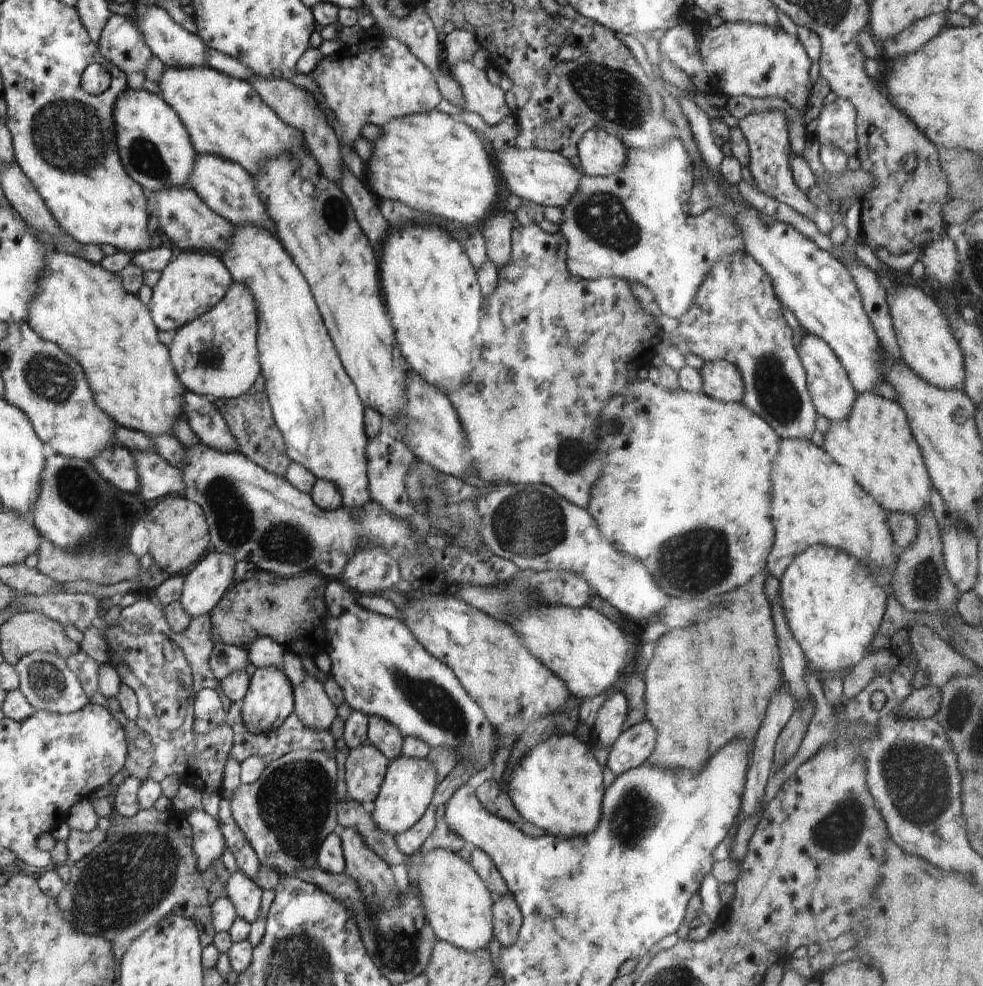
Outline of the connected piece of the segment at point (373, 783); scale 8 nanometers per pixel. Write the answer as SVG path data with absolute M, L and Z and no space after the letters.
M360 744L346 758L347 795L363 805L374 803L378 796L389 761L371 744Z

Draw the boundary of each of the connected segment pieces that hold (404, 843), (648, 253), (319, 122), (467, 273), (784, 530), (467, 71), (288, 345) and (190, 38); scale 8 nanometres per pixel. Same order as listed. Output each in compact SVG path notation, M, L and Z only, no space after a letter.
M430 805L426 812L424 812L424 816L410 830L395 836L396 846L408 857L418 854L422 846L424 846L424 842L434 832L439 814L440 812L435 811Z
M677 137L662 148L630 148L626 166L608 176L582 176L570 204L563 208L560 233L568 242L567 269L580 278L596 280L608 276L640 282L654 294L653 307L670 318L681 319L696 298L700 284L718 260L744 249L740 228L734 220L710 207L702 215L689 215L689 202L695 184L695 164Z
M248 78L247 82L250 82L250 86L256 90L256 94L264 100L266 106L270 106L276 112L276 116L282 122L302 132L304 141L318 162L318 168L322 170L322 174L328 180L332 180L334 184L338 184L338 180L342 176L341 146L331 124L310 93L304 89L296 88L294 84L288 82L288 79Z
M434 220L429 222L430 224L418 222L418 226L402 226L398 230L391 228L382 244L382 258L378 258L380 286L402 356L412 371L424 378L428 384L432 384L436 390L442 388L441 391L447 393L446 388L450 386L464 386L464 378L474 373L474 366L482 360L485 341L480 326L484 297L478 284L477 270L462 250L460 242L449 236Z
M782 438L778 458L774 458L770 490L770 518L774 522L774 546L768 554L766 570L774 578L782 578L788 564L810 546L821 544L836 548L868 564L877 575L887 575L884 592L893 596L892 584L898 555L894 554L894 538L888 526L886 510L864 491L850 470L839 466L809 440Z
M469 60L445 65L454 80L458 80L464 96L464 111L476 112L488 125L501 122L512 109L508 108L507 94L499 86L492 85L487 70L477 70Z
M260 226L234 227L228 250L222 252L222 264L232 274L233 282L244 282L250 290L258 312L258 354L262 376L266 379L265 394L268 396L272 415L284 438L290 461L306 468L316 479L328 480L340 488L342 505L348 508L364 508L372 496L368 488L368 438L364 428L366 410L350 376L344 370L338 352L326 330L318 311L312 290L298 266L286 253L279 240Z
M133 1L136 16L132 22L142 32L144 41L152 53L168 68L204 68L206 64L206 44L198 34L192 34L184 26L174 22L164 8L154 4L139 4Z

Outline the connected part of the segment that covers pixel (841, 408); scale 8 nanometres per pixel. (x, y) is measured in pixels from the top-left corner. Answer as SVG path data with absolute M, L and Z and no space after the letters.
M805 332L797 352L806 372L808 392L818 415L836 422L848 418L850 410L854 408L854 400L856 400L858 394L855 392L846 370L842 367L832 348L815 334Z

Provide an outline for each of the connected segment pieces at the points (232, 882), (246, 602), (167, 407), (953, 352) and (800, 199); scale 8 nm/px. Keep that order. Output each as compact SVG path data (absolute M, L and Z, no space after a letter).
M238 869L230 873L225 888L238 917L250 924L255 922L261 914L263 890Z
M256 570L250 580L235 582L210 612L212 642L230 644L248 651L256 638L268 636L284 652L312 659L317 654L327 653L330 642L326 638L328 606L324 592L329 582L328 577L316 572L283 578Z
M49 246L50 252L46 254L46 270L42 274L42 278L38 280L38 292L34 294L34 300L30 302L30 320L27 324L40 336L43 340L54 342L58 344L60 348L65 349L66 352L78 360L78 364L82 364L82 368L86 372L86 380L90 384L90 388L93 389L96 394L96 401L108 416L112 417L116 425L128 428L130 430L136 430L144 433L146 436L159 436L164 433L174 436L174 424L184 418L184 412L182 412L182 394L184 394L184 384L180 382L172 362L170 362L170 352L168 352L167 346L162 344L158 338L159 330L156 329L152 316L150 315L147 306L144 306L137 296L126 292L124 282L119 276L114 273L108 272L101 265L91 264L85 259L77 256L70 256L64 251L57 251L56 248Z
M902 285L894 294L888 294L887 300L902 361L930 386L942 390L964 390L964 356L939 304L922 290Z
M764 108L762 112L752 112L746 118L742 118L739 124L740 131L746 138L748 147L750 148L750 174L756 182L756 187L759 192L766 196L778 200L786 204L792 210L796 210L801 216L812 220L818 231L824 236L830 236L833 227L832 212L823 207L818 207L813 204L807 196L806 192L802 192L794 178L789 166L791 144L788 136L788 120L782 112Z

